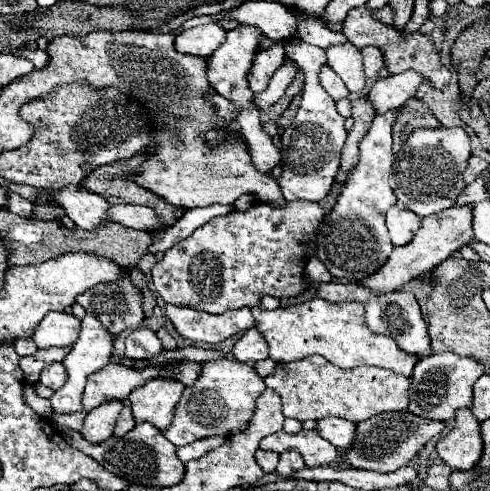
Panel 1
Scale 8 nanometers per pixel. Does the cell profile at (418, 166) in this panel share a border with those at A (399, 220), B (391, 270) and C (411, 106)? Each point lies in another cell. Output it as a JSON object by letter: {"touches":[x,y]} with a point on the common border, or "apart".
{"A":{"touches":[410,210]},"B":{"touches":[439,211]},"C":{"touches":[422,127]}}

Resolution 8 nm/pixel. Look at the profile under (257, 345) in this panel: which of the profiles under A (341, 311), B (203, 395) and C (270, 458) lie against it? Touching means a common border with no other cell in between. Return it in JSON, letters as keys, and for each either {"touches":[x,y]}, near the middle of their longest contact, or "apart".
{"A":{"touches":[264,340]},"B":{"touches":[241,360]},"C":"apart"}

